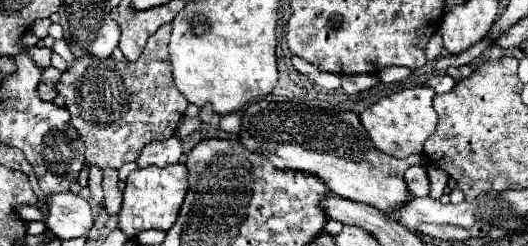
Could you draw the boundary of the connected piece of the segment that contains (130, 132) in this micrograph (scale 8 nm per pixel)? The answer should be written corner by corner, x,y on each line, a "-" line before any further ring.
164,24
148,38
144,54
136,62
84,56
62,74
56,90
66,98
70,122
86,144
84,154
90,166
120,168
126,162
134,162
148,142
174,136
188,100
174,86
168,42
170,24

